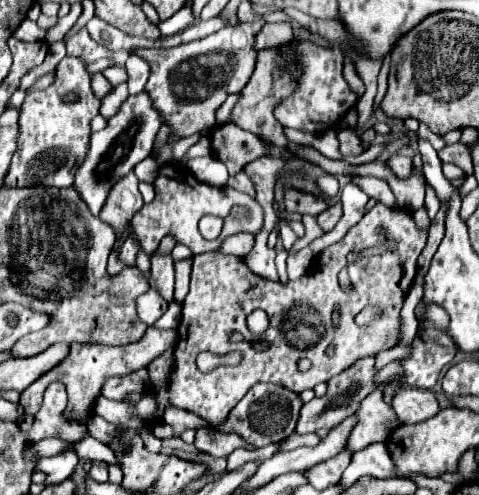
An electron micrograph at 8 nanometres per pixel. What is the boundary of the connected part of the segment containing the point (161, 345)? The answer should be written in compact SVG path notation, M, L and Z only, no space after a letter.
M148 327L144 339L140 339L138 343L130 343L130 345L122 345L122 347L108 347L108 345L72 345L72 351L68 355L68 359L64 363L60 363L58 367L50 369L46 375L38 377L28 389L22 391L22 407L28 415L34 415L42 403L42 393L44 389L52 383L52 381L60 381L66 385L68 391L68 407L66 407L66 417L68 419L76 419L76 421L88 421L90 409L94 409L96 399L100 397L100 387L108 377L114 375L128 375L132 371L138 371L140 367L148 367L158 355L162 355L164 351L172 349L176 345L176 333L172 329L168 331L158 331L154 327Z

